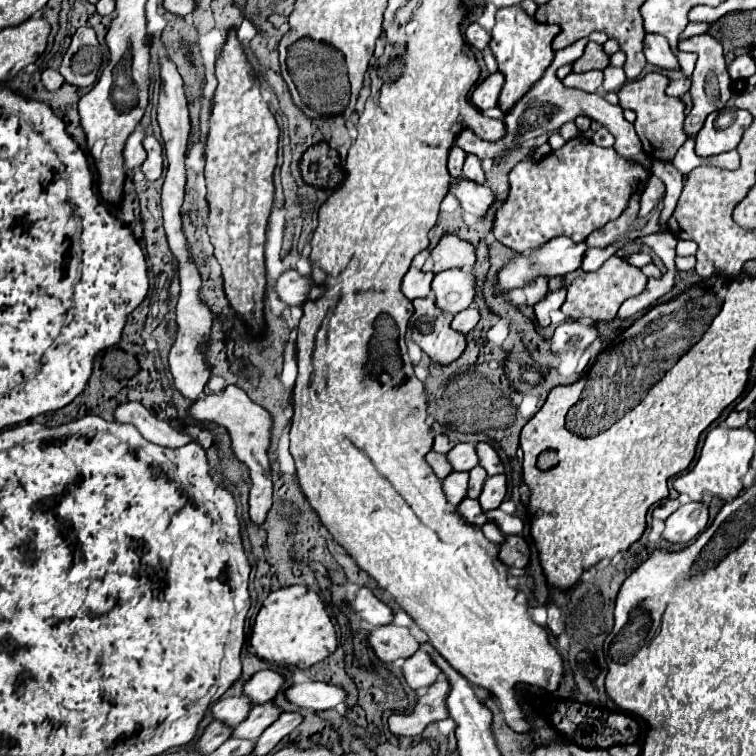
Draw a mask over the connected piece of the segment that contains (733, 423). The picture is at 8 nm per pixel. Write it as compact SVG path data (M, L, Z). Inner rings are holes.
M742 410L742 412L730 412L728 418L726 418L726 426L728 428L740 428L740 426L746 424L746 420L748 420L748 412L746 410Z

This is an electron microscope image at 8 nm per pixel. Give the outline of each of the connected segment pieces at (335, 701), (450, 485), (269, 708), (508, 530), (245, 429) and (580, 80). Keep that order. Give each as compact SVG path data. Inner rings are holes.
M304 682L286 688L286 700L298 708L308 708L314 712L336 708L344 702L346 692L340 686L330 686L324 682Z
M452 472L442 480L442 488L446 494L448 504L460 504L460 500L466 496L466 484L468 484L468 472Z
M256 704L252 708L252 712L248 714L248 718L244 722L240 722L234 730L232 730L232 738L242 738L242 740L256 740L276 718L280 716L280 710L272 704Z
M492 510L492 512L486 512L488 520L494 522L504 534L520 534L522 528L524 528L524 522L518 518L518 516L512 516L512 514L504 514L502 510Z
M226 386L222 394L208 394L206 398L196 400L188 408L188 416L198 422L214 422L216 426L224 428L230 434L230 446L236 460L242 460L250 474L252 474L252 488L250 488L250 520L252 524L260 526L266 520L266 514L272 506L272 478L270 478L270 462L266 456L266 450L270 446L270 426L272 418L270 414L254 404L244 390L238 386Z
M590 70L590 72L582 72L582 74L574 74L570 72L564 80L564 86L570 88L580 88L580 90L588 90L588 92L596 92L602 84L602 70Z

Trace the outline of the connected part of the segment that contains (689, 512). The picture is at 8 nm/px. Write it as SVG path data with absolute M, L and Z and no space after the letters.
M688 502L668 516L662 538L670 544L688 544L692 538L706 530L706 524L708 508L698 502Z

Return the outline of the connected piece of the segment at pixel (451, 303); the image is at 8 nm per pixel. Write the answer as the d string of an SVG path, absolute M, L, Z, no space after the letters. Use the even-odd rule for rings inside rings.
M446 270L434 276L432 292L436 306L444 314L458 314L466 310L474 300L474 278L462 270Z

